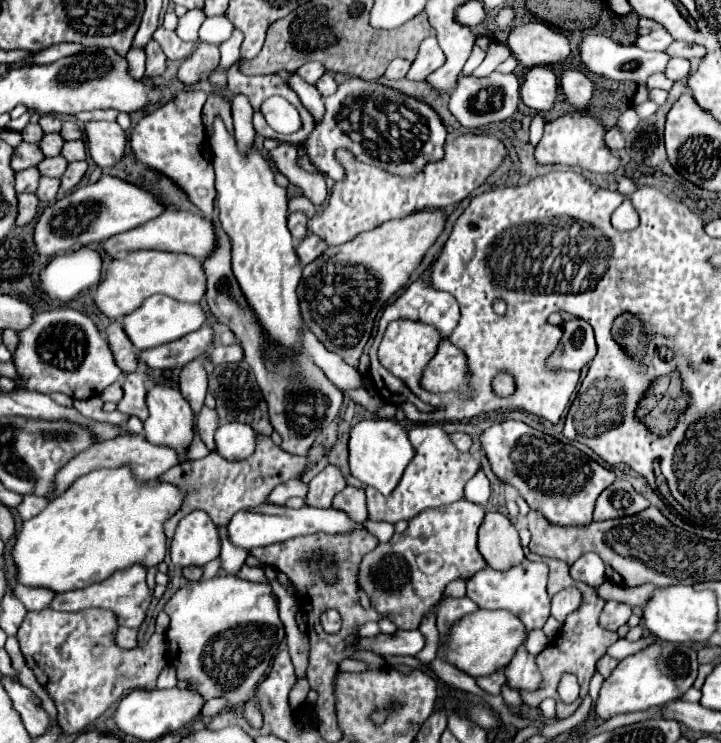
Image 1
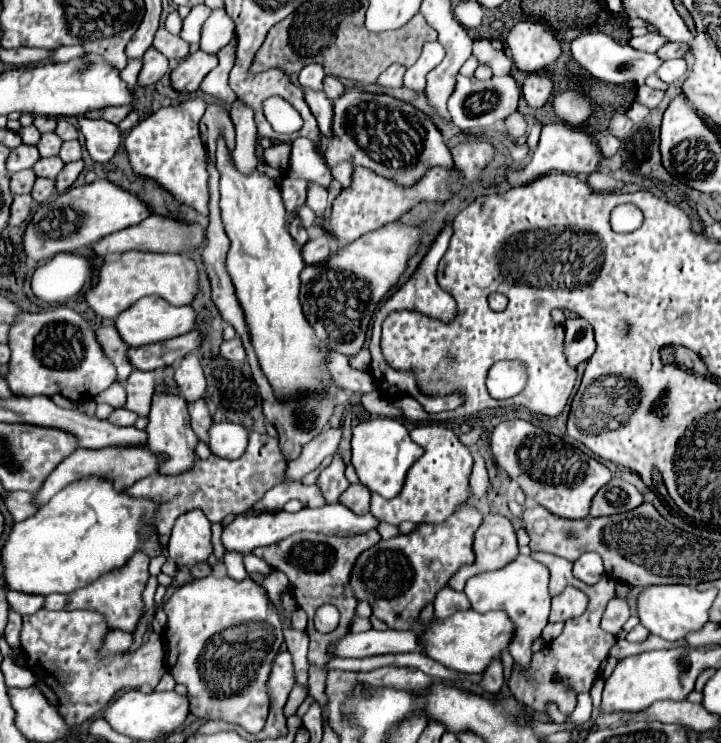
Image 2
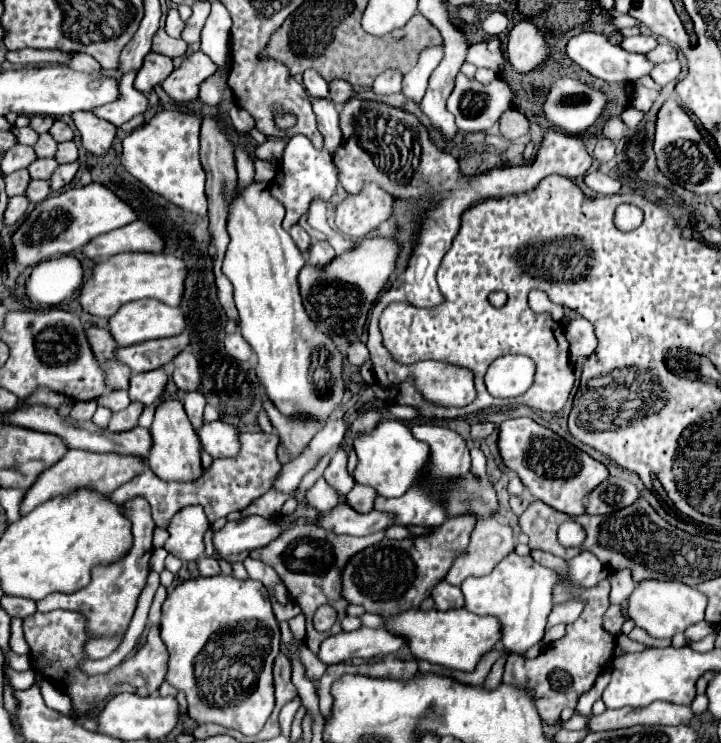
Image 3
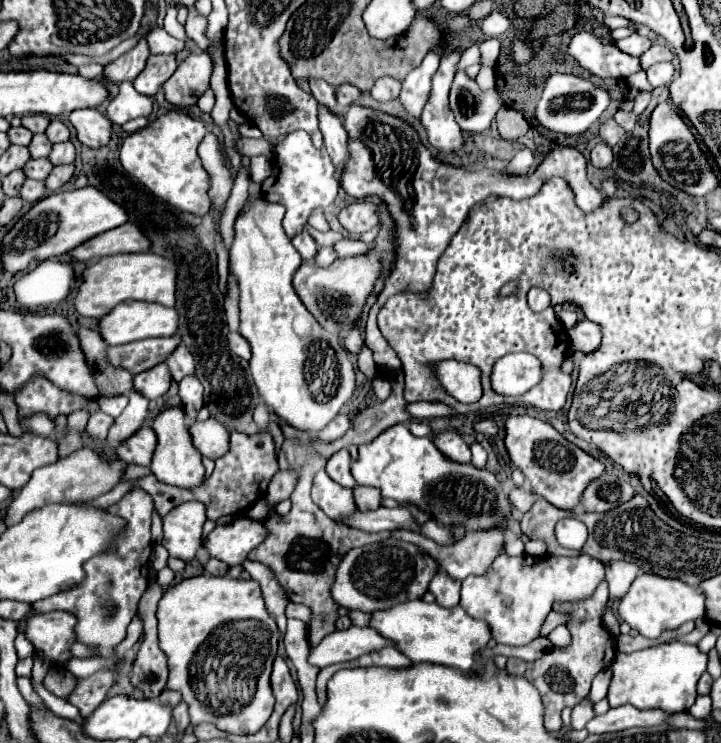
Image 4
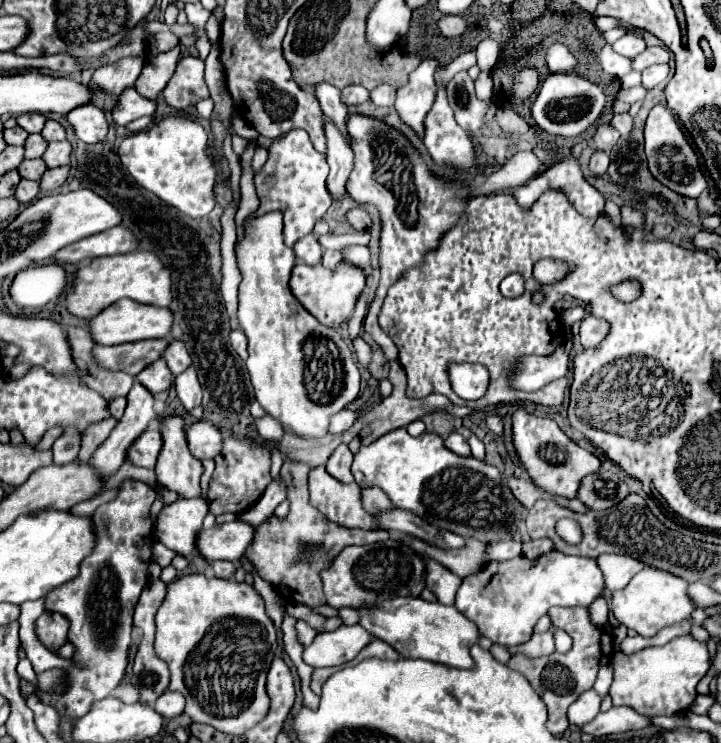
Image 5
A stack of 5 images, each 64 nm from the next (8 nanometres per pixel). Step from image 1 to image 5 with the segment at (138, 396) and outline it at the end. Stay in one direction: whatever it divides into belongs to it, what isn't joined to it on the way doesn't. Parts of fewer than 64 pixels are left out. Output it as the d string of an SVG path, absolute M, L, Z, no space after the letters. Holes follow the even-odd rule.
M158 358L156 362L148 364L148 368L144 368L144 372L140 372L140 376L136 376L136 380L142 382L152 394L158 394L172 386L174 374L166 366L166 362L162 358Z

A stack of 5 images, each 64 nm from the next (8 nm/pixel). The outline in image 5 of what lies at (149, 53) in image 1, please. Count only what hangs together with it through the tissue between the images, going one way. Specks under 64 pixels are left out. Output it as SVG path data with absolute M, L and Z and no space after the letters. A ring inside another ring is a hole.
M174 46L168 52L148 58L142 68L142 74L136 80L138 94L142 94L144 98L150 98L150 100L156 100L156 96L164 90L164 86L172 78L174 70L176 70L178 56L180 56L180 46Z

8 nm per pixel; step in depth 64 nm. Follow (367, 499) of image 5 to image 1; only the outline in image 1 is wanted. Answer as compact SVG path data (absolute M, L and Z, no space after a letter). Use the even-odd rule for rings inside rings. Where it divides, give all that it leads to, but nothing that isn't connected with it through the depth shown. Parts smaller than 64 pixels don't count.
M346 486L336 496L336 500L334 500L332 506L348 512L354 520L366 520L368 518L368 514L366 514L366 494L364 494L364 488Z

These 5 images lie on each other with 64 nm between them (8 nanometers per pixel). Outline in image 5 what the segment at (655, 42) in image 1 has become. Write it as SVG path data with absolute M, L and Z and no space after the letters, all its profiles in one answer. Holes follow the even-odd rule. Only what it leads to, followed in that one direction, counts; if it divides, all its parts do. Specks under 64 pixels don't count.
M628 32L628 34L624 34L620 40L616 40L616 42L612 44L612 48L614 48L614 52L618 52L618 54L622 54L622 56L628 56L628 58L632 60L632 58L638 56L640 52L644 52L646 44L644 44L644 40L642 40L640 34Z

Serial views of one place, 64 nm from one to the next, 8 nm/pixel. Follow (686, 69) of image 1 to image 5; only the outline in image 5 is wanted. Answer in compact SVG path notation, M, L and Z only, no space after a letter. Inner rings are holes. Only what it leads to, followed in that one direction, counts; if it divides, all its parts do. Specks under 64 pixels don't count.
M654 64L654 66L646 68L646 70L642 72L642 86L644 86L646 90L652 90L654 86L658 86L660 82L666 80L668 72L670 72L670 66L668 66L668 64Z

